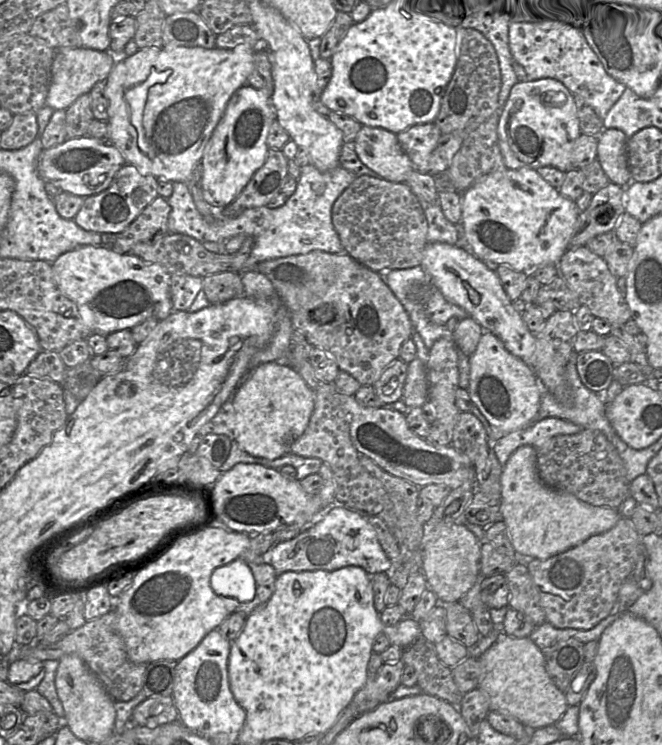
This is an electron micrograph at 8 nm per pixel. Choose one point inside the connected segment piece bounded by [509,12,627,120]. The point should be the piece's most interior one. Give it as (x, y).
(547, 46)

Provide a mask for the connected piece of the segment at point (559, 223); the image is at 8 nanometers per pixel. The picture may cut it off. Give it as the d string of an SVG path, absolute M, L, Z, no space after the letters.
M520 168L520 169L506 169L500 173L493 173L486 177L477 180L466 191L462 193L462 218L461 222L464 227L465 237L469 244L471 253L482 261L492 261L496 264L506 264L516 271L524 271L533 265L558 263L561 257L569 248L571 237L576 229L577 222L582 213L576 202L564 197L559 189L554 188L550 183L545 181L536 169L532 168Z

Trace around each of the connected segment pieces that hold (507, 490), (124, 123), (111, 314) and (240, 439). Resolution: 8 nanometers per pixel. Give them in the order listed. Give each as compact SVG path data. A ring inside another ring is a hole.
M530 445L517 448L502 467L501 514L511 543L521 560L545 560L579 545L593 535L613 528L621 518L618 509L593 506L574 495L544 485L536 471L537 450Z
M242 44L233 49L212 48L205 49L201 47L162 47L139 49L132 56L117 62L107 79L105 80L105 92L108 100L108 128L112 144L118 149L126 164L130 164L138 169L143 175L152 175L156 179L165 179L171 182L190 181L193 168L201 161L205 147L208 144L211 135L223 116L226 105L231 96L242 86L247 84L248 78L254 66L254 53L256 49Z
M86 245L60 255L52 268L61 292L77 304L92 333L107 336L132 329L148 318L162 321L173 311L171 274L160 264L120 254L112 247Z
M285 362L259 365L240 382L233 393L232 440L257 458L276 459L290 453L290 446L306 430L314 411L314 392Z

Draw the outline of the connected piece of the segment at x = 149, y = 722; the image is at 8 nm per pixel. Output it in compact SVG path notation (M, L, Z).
M171 696L148 697L132 712L130 724L155 728L178 721L178 712Z

